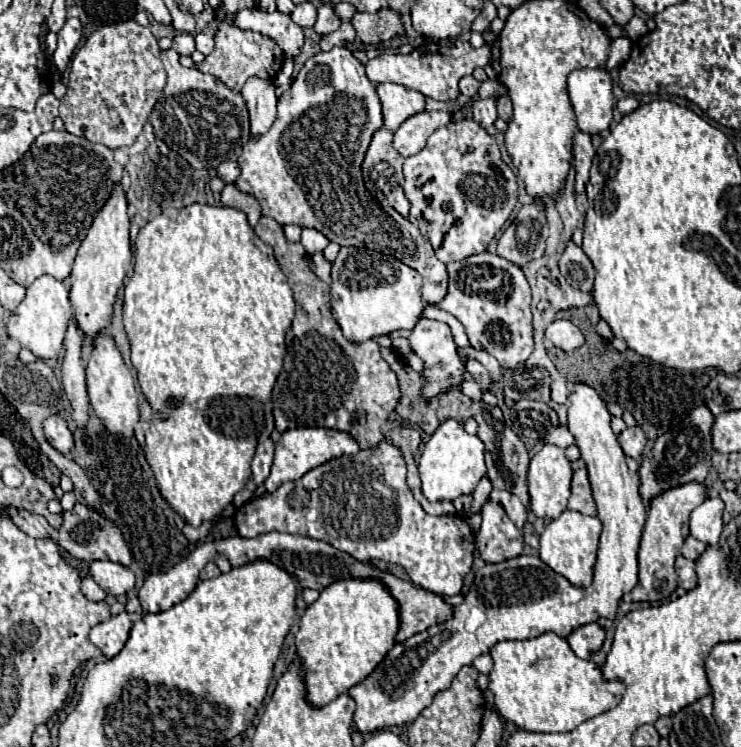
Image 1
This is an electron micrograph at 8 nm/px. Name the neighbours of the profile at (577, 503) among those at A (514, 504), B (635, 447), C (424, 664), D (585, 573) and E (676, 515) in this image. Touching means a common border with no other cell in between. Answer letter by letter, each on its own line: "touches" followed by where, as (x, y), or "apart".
A: apart
B: apart
C: touches (591, 491)
D: touches (581, 513)
E: apart

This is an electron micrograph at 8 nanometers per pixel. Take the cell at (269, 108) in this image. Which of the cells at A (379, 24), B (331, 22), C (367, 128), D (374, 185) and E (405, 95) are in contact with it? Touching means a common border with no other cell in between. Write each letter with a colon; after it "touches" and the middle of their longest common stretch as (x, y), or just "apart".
A: apart
B: apart
C: touches (272, 124)
D: apart
E: apart

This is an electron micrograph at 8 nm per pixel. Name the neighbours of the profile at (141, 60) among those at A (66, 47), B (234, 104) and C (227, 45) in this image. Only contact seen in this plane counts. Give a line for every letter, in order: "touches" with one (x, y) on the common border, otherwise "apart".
A: touches (74, 52)
B: touches (164, 84)
C: apart

